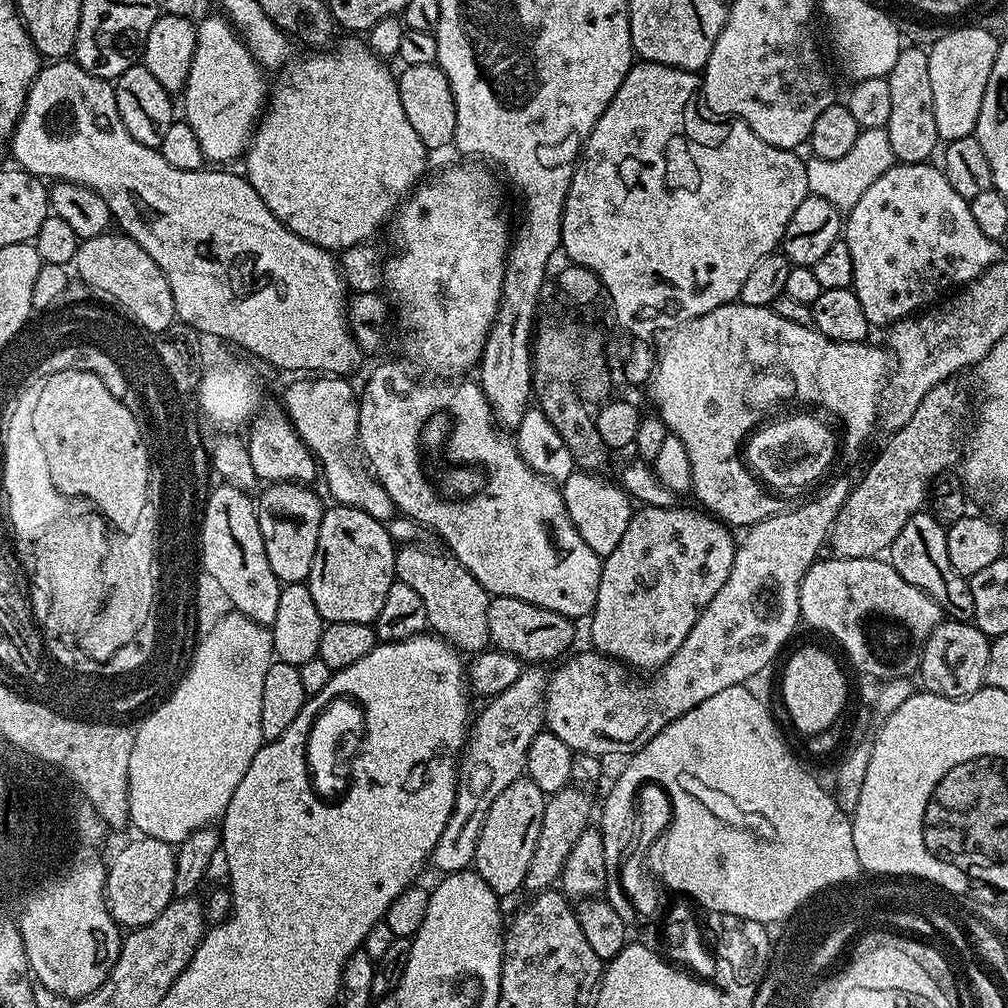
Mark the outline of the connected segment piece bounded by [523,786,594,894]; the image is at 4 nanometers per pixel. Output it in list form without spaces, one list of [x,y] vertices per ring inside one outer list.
[[[569,786],[551,793],[545,799],[544,813],[542,814],[542,830],[538,830],[538,846],[534,846],[534,855],[530,858],[530,870],[526,870],[526,878],[524,879],[523,891],[528,894],[549,891],[559,881],[562,874],[562,866],[566,866],[566,858],[570,855],[570,850],[574,847],[575,840],[582,834],[582,830],[586,830],[590,826],[591,818],[594,816],[594,808],[592,812],[592,800],[584,792],[585,789],[580,786]]]

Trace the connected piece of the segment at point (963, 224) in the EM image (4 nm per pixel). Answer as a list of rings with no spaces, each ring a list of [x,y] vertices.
[[[930,162],[897,163],[882,174],[846,214],[842,240],[850,250],[854,267],[851,288],[862,304],[869,325],[875,327],[890,326],[903,320],[937,301],[942,292],[976,280],[1000,256],[997,241],[986,238],[974,221],[969,201],[955,193],[943,169]]]

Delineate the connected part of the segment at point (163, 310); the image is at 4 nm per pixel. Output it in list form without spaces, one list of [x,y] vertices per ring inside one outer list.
[[[109,230],[89,240],[81,240],[76,259],[74,272],[85,280],[89,289],[103,294],[105,297],[117,300],[115,303],[129,317],[137,320],[135,323],[141,329],[148,332],[167,333],[172,320],[177,319],[176,307],[174,306],[174,294],[170,294],[170,282],[166,282],[166,274],[158,270],[158,262],[138,246],[129,236],[116,230]]]

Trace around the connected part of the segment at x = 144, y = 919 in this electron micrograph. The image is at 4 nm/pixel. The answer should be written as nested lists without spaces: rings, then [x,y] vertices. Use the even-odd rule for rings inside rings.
[[[137,837],[136,841],[124,847],[109,863],[105,873],[105,900],[108,911],[117,924],[124,928],[139,928],[148,925],[158,918],[162,910],[172,903],[174,892],[174,870],[176,869],[175,853],[170,858],[170,866],[160,866],[156,844],[163,844],[161,839]],[[164,870],[170,872],[164,872]]]

